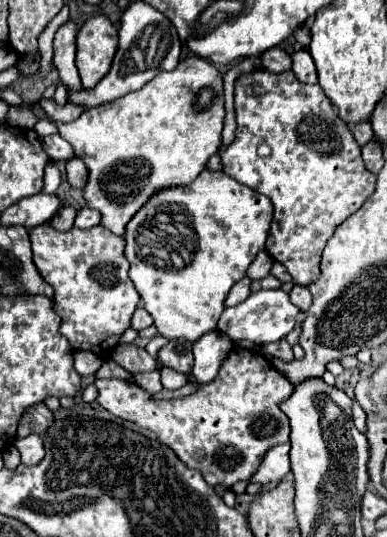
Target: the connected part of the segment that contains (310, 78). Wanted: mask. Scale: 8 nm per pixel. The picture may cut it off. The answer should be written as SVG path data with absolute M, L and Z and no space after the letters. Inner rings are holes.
M301 49L293 53L291 57L293 57L293 73L297 75L297 79L309 85L317 83L317 71L315 71L315 63L311 55L305 49Z

